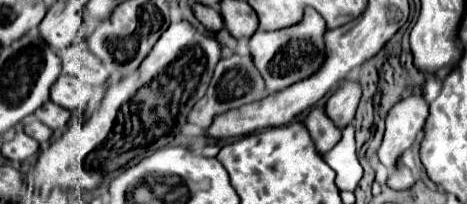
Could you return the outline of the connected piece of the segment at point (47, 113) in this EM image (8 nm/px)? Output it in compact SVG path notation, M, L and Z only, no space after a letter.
M48 101L48 103L44 103L40 109L36 109L34 115L36 115L44 125L48 125L50 129L66 127L68 121L70 121L70 117L72 117L72 113L70 113L68 109L60 107L60 105L52 103L52 101Z

